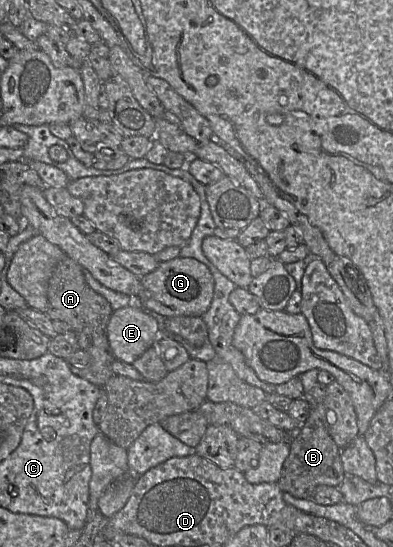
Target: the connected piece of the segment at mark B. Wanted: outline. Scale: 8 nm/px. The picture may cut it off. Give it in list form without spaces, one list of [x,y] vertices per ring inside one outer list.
[[[312,404],[311,412],[306,422],[301,424],[296,433],[290,434],[293,434],[292,440],[290,441],[290,453],[284,462],[282,475],[278,481],[281,490],[298,499],[313,500],[317,487],[326,485],[337,488],[340,486],[346,476],[341,459],[342,450],[337,446],[327,431],[314,404]]]

